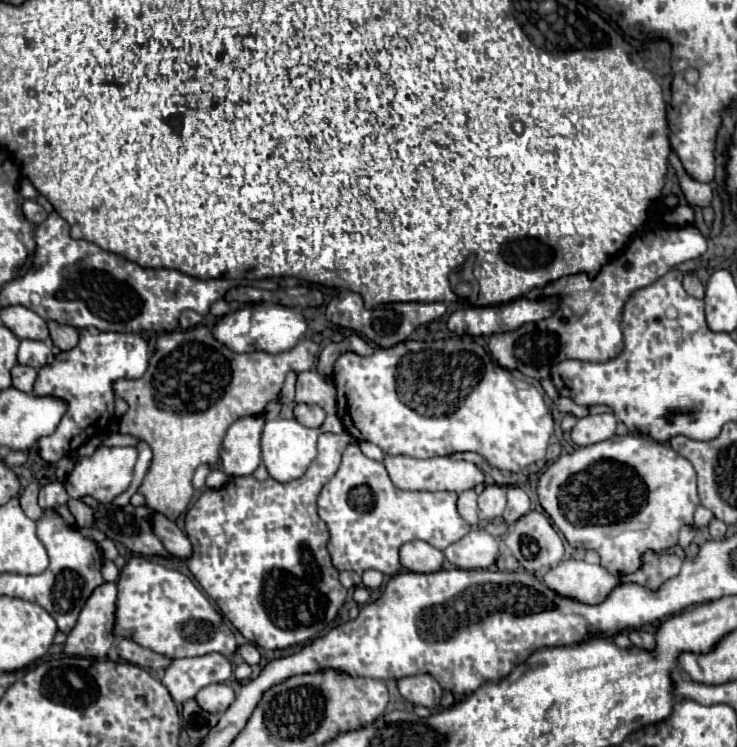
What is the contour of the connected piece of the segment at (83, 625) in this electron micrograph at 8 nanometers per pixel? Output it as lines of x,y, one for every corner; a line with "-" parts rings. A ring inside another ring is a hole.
102,583
88,597
80,611
74,629
68,633
64,651
78,657
106,657
114,643
114,611
116,611
116,583

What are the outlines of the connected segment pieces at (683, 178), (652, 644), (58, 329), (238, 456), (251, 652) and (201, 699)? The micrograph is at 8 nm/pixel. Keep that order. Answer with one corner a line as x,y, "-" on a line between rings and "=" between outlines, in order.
672,153
668,157
668,163
674,167
676,175
678,175
678,181
680,181
680,187
682,187
682,195
686,197
686,201
690,205
700,205
700,207
706,207
710,201
712,201
712,189
710,185
706,183
700,183
696,179
692,179
686,169
682,167
682,163
678,161
678,155
=
632,629
632,631
628,633
628,637
630,637
630,641
632,641
638,649
644,649
644,651
656,649
656,639
654,639
652,633
646,633
646,631
642,631
642,629
=
48,321
48,329
50,329
50,337
52,337
54,347
58,347
60,351
68,351
78,345
78,331
74,327
=
264,415
242,417
230,425
222,441
222,469
230,477
252,475
260,465
260,435
=
244,643
238,647
238,655
248,663
248,665
256,665
260,661
260,653
256,649
254,643
=
214,683
206,685
204,689
198,691
196,695
198,705
208,711
208,713
224,713
232,701
234,701
234,689
228,683

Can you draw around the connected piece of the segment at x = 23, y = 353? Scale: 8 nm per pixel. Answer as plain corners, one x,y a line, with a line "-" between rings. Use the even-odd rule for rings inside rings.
22,339
20,341
20,349
18,349
18,363
20,365
30,365
34,369
40,369
42,365
46,365
50,351
52,349
50,349
48,343

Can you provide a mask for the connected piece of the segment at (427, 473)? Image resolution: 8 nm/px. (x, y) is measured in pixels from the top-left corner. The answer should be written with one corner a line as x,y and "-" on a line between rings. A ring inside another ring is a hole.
386,457
384,465
390,473
392,483
404,491
454,491
462,493
474,489
484,481
484,473
468,461
456,461
450,457
430,457
430,459
414,459
414,457

